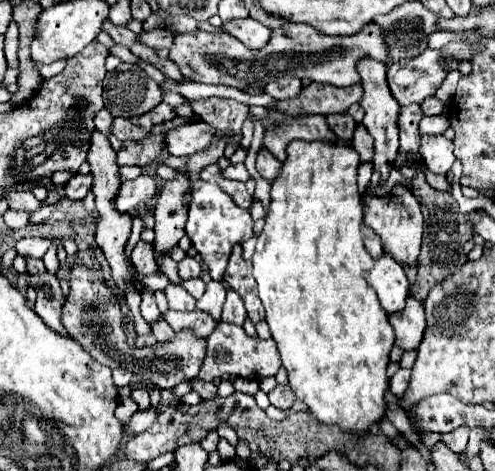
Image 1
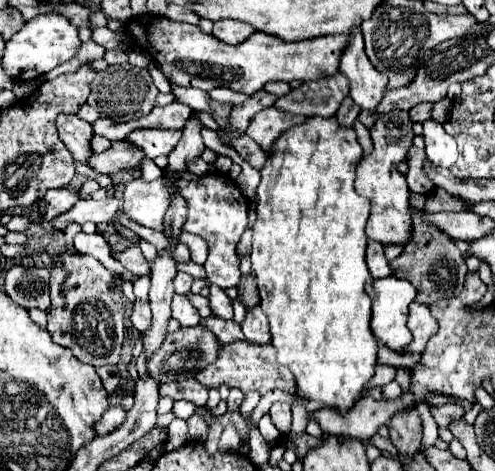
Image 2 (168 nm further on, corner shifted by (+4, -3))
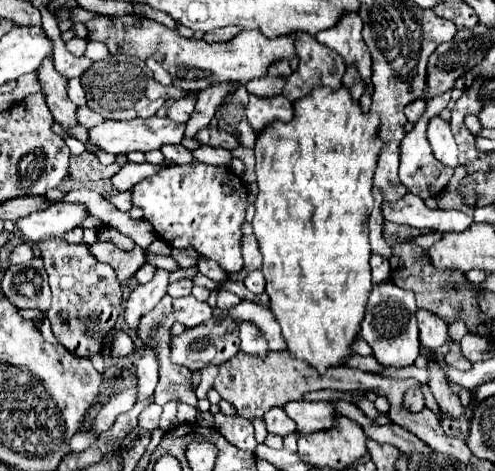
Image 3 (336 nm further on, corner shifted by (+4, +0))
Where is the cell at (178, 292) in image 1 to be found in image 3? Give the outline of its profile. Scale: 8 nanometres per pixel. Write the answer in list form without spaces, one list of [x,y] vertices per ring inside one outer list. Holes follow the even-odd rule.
[[[192,295],[174,299],[174,317],[180,321],[184,327],[196,327],[200,323],[206,323],[212,317],[212,307],[208,303],[202,303],[194,299]]]

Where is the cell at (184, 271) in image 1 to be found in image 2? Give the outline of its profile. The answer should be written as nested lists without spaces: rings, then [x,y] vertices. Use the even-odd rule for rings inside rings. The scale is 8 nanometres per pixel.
[[[178,272],[176,278],[174,278],[174,292],[176,292],[176,294],[188,294],[192,282],[194,282],[194,278],[192,278],[190,274]]]

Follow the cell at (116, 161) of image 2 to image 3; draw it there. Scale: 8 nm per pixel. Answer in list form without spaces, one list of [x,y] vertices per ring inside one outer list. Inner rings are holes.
[[[82,153],[82,155],[72,155],[70,157],[70,179],[90,183],[90,181],[100,181],[100,179],[110,179],[116,175],[124,165],[128,163],[126,155],[118,155],[112,165],[102,165],[92,153]]]

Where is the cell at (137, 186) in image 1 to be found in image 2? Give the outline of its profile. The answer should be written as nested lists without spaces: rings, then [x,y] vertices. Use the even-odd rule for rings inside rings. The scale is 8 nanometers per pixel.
[[[104,198],[104,200],[78,200],[68,212],[56,216],[52,220],[54,232],[66,232],[68,224],[84,224],[84,222],[112,222],[118,216],[118,198]]]

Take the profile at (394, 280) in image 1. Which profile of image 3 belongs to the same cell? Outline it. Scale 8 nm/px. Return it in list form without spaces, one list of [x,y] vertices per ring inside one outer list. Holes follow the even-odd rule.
[[[390,281],[374,285],[366,305],[366,315],[362,321],[360,335],[364,341],[370,343],[370,347],[374,349],[374,357],[382,365],[392,365],[392,367],[412,365],[418,357],[418,347],[420,347],[414,293],[400,289]]]

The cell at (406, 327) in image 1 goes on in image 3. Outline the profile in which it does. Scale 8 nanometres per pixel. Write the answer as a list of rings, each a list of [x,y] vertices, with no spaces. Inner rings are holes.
[[[418,309],[416,317],[418,317],[418,329],[420,329],[420,343],[428,349],[436,349],[444,345],[448,337],[448,325],[438,315],[426,309]]]

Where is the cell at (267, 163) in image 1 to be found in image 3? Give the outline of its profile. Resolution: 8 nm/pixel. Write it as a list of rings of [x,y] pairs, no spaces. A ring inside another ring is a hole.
[[[206,127],[202,131],[196,133],[196,139],[202,143],[202,145],[212,145],[212,147],[222,147],[222,149],[238,149],[240,143],[238,139],[234,139],[234,135],[226,133],[226,131],[220,131],[220,129],[214,129],[214,127]]]

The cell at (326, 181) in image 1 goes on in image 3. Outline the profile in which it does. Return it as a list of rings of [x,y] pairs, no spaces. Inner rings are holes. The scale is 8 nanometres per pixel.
[[[316,87],[308,97],[302,97],[294,103],[294,119],[290,123],[276,121],[270,127],[266,127],[254,145],[256,153],[256,179],[260,193],[256,197],[256,215],[252,219],[254,237],[258,241],[260,253],[264,257],[262,261],[262,273],[266,279],[266,293],[270,297],[270,311],[276,317],[278,325],[282,327],[282,337],[288,345],[288,353],[294,355],[294,359],[302,359],[316,367],[318,373],[326,373],[330,367],[342,367],[346,365],[346,359],[352,355],[352,343],[360,335],[360,323],[364,319],[366,301],[372,289],[371,268],[368,259],[372,254],[368,243],[368,217],[372,211],[372,185],[374,185],[374,169],[376,169],[376,155],[380,151],[380,141],[376,137],[378,131],[378,119],[370,117],[368,113],[362,113],[360,105],[352,101],[346,87],[332,91],[328,87]]]

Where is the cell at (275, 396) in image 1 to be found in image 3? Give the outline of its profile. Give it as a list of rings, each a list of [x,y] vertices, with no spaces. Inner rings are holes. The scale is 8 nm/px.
[[[272,407],[266,415],[264,415],[266,427],[270,433],[276,433],[280,437],[292,433],[296,429],[296,423],[286,415],[286,411],[282,411],[282,407]]]

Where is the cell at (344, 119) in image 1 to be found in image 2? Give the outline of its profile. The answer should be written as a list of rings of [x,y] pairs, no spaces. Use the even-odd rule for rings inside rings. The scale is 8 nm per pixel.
[[[348,96],[348,98],[340,104],[340,108],[338,108],[338,112],[336,112],[336,120],[338,120],[342,126],[352,126],[358,114],[360,114],[358,104],[354,104],[354,100]]]

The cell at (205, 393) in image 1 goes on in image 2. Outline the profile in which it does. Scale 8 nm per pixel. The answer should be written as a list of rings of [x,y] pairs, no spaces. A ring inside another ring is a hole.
[[[184,378],[160,384],[160,396],[168,396],[172,400],[190,400],[196,406],[204,406],[208,400],[208,390],[196,378]]]

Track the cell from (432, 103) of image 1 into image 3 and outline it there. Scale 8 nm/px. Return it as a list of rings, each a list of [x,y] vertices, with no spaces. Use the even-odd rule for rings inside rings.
[[[416,99],[414,103],[408,103],[408,105],[404,107],[404,115],[408,117],[408,121],[416,123],[416,121],[422,117],[424,109],[426,109],[426,101],[424,101],[424,99]]]

